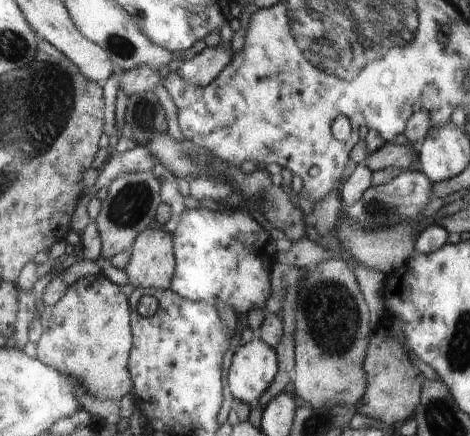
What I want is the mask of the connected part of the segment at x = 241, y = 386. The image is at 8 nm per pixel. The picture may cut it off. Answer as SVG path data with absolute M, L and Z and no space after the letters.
M255 337L234 354L228 384L234 399L253 406L272 384L278 372L274 349Z

